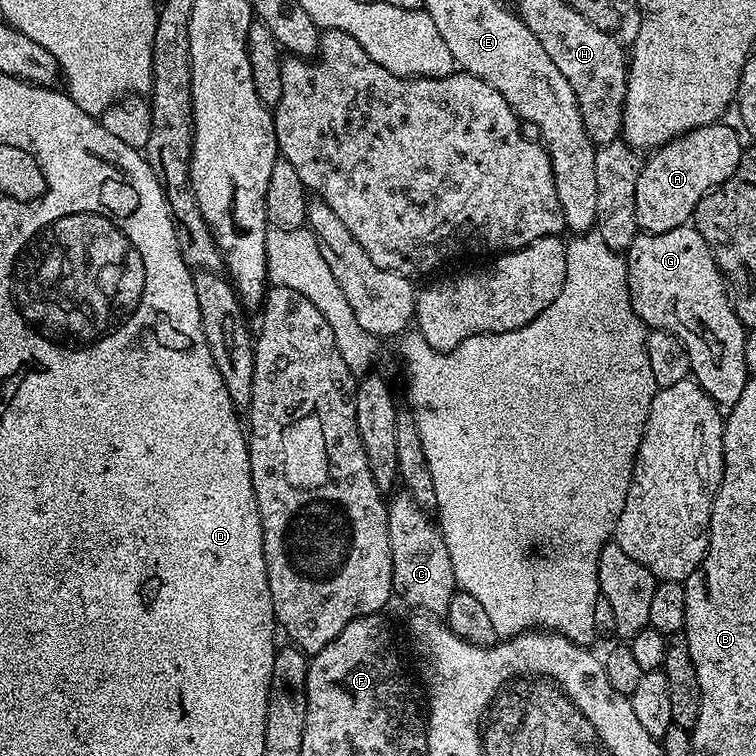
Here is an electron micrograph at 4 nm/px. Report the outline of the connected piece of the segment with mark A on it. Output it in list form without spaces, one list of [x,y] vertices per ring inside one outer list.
[[[717,122],[696,128],[688,135],[673,140],[671,144],[664,144],[655,149],[649,155],[652,157],[643,161],[636,187],[636,227],[640,232],[665,232],[685,227],[693,219],[702,197],[726,183],[734,174],[734,170],[738,170],[742,155],[741,133],[736,133],[730,125],[724,123]]]

